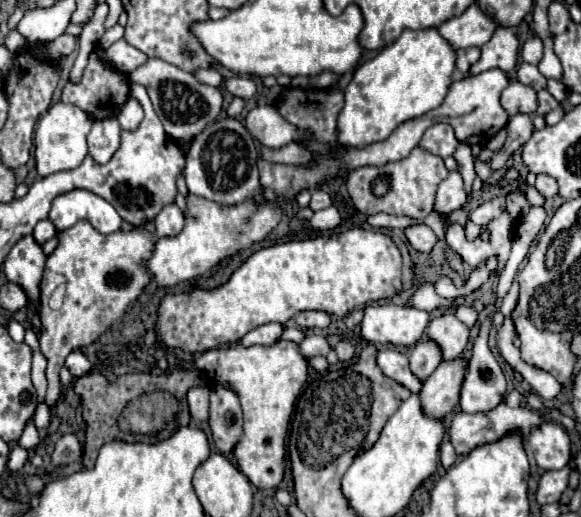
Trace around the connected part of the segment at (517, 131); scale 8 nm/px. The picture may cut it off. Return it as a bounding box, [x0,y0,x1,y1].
[490,114,534,170]

